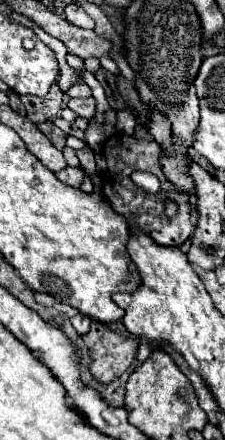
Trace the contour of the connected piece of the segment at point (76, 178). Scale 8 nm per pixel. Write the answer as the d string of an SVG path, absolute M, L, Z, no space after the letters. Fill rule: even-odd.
M67 166L67 168L59 170L55 176L57 176L61 182L65 182L65 184L69 184L69 186L73 186L73 188L79 188L81 182L83 182L83 178L85 178L85 172L81 172L81 168L71 168L71 166Z

